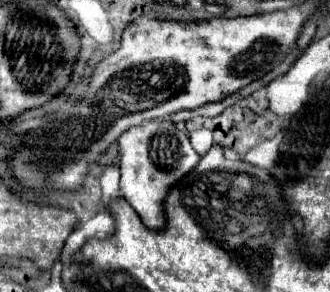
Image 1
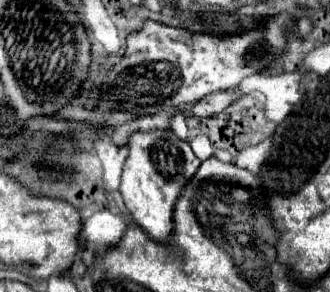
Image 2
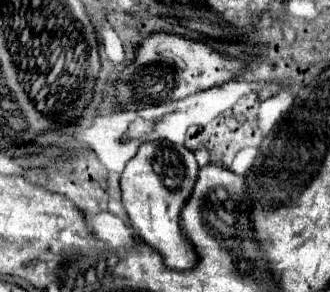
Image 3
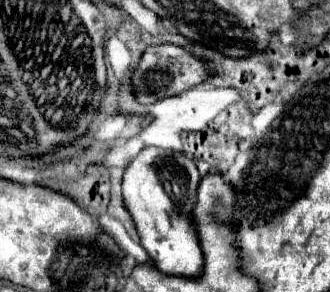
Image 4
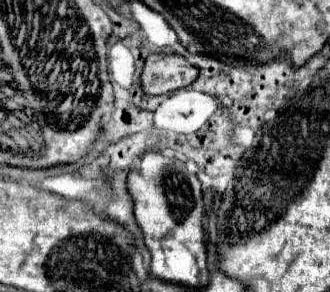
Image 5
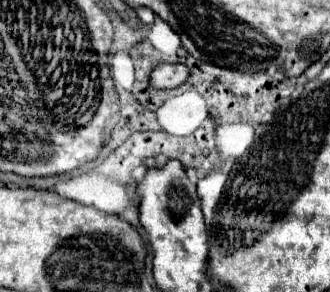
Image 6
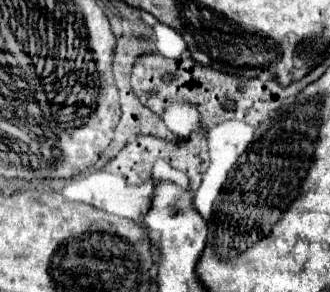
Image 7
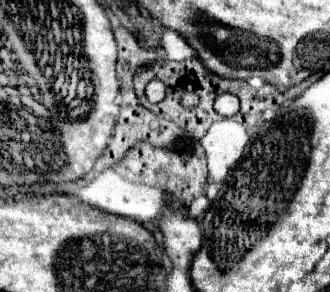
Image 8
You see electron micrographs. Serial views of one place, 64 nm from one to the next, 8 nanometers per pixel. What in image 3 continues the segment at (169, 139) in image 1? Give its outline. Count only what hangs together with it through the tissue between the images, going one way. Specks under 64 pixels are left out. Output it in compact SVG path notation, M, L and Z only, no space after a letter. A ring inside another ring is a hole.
M146 142L138 154L126 164L122 172L122 204L130 216L134 234L144 240L152 250L164 256L168 268L192 268L196 264L196 250L180 228L180 208L188 202L198 176L198 162L184 146L172 146L170 142Z

